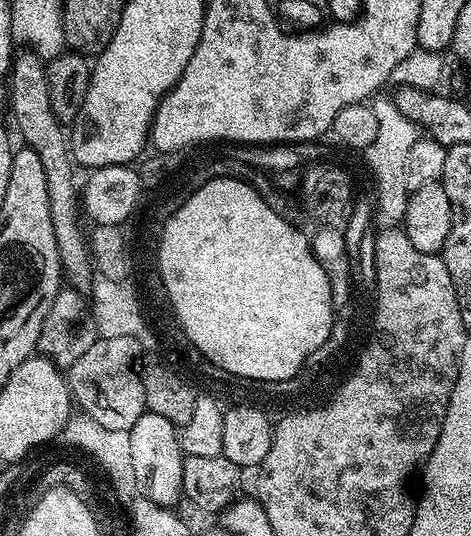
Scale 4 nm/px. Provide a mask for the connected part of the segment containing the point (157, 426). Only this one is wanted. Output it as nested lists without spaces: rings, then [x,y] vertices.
[[[145,411],[138,419],[138,423],[134,423],[134,427],[128,430],[126,440],[128,440],[126,452],[134,463],[137,483],[143,496],[159,505],[175,506],[177,504],[175,501],[181,500],[184,488],[182,467],[186,456],[184,450],[180,448],[178,427],[162,415]]]

